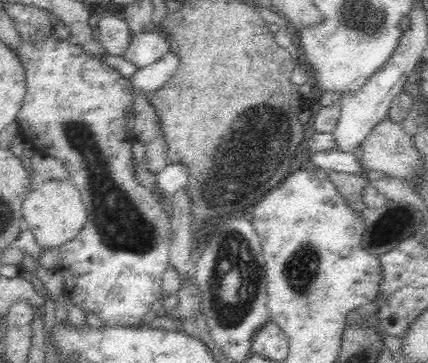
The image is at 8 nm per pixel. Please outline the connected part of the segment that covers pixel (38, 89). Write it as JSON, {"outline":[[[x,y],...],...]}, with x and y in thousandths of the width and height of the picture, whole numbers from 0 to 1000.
{"outline":[[[126,94],[112,102],[112,110],[93,107],[77,118],[49,118],[47,165],[58,187],[58,264],[54,264],[54,292],[44,298],[37,325],[42,336],[49,375],[58,383],[68,402],[77,405],[91,427],[129,430],[143,441],[143,452],[161,477],[161,499],[171,504],[192,540],[192,559],[201,579],[201,603],[192,631],[168,656],[138,678],[143,722],[133,744],[143,747],[152,769],[147,793],[147,815],[178,832],[178,837],[199,860],[220,860],[250,895],[278,898],[332,898],[339,865],[355,857],[355,840],[367,826],[374,826],[376,782],[381,755],[395,736],[395,647],[397,647],[397,601],[388,592],[386,570],[360,537],[350,532],[348,518],[334,515],[322,504],[315,479],[306,433],[306,399],[320,386],[311,358],[311,344],[318,336],[313,295],[313,256],[304,242],[299,215],[250,182],[227,160],[213,160],[199,152],[196,132],[178,121],[171,110],[147,118],[136,118],[126,105]]]}

